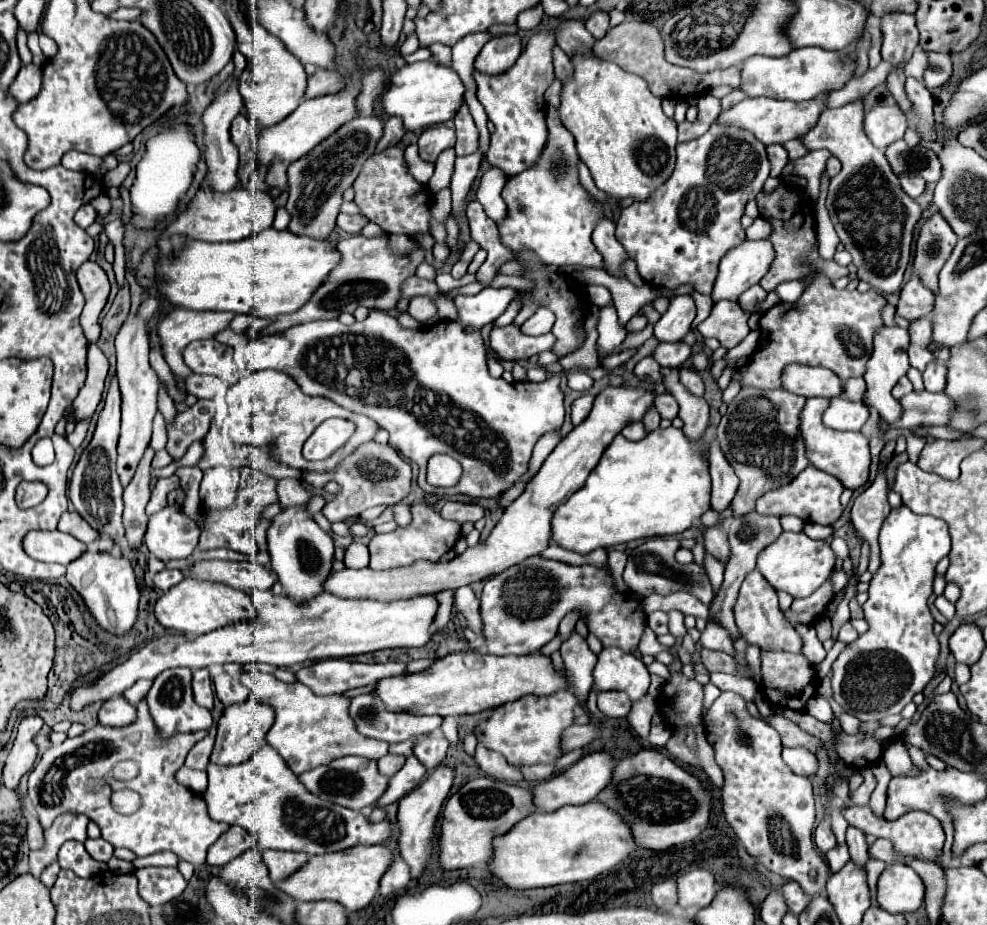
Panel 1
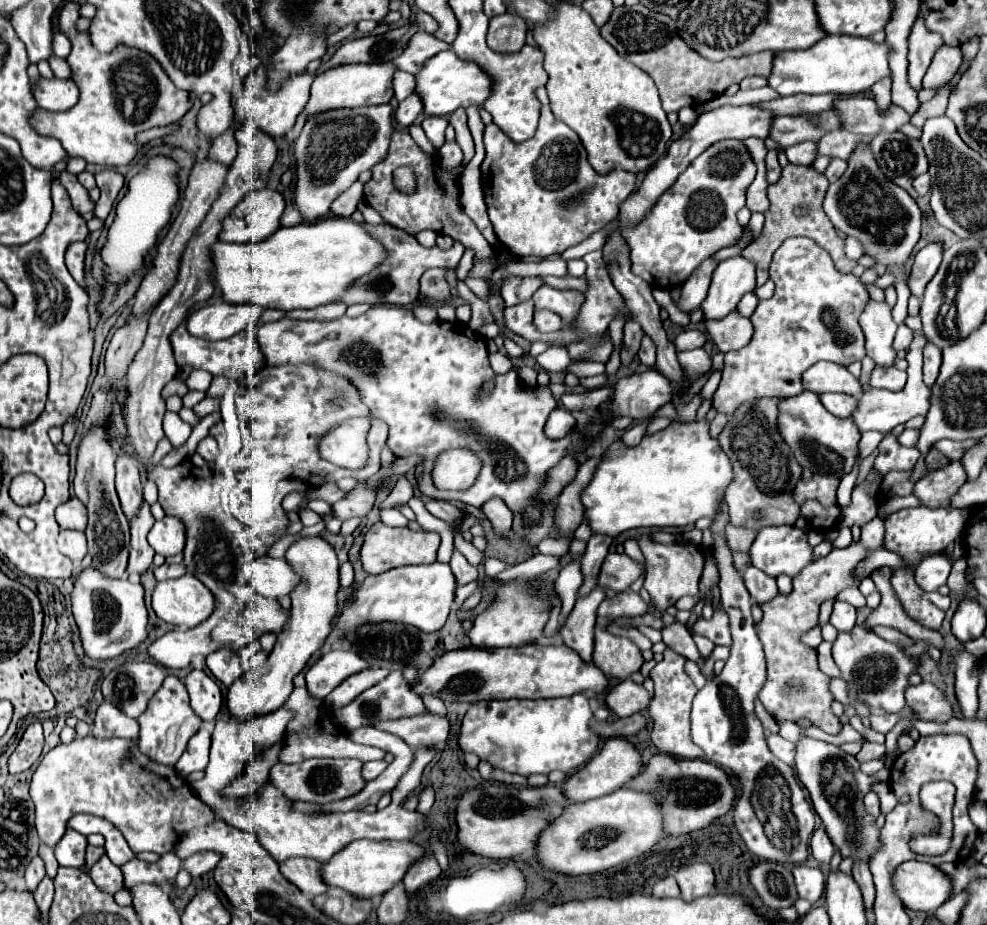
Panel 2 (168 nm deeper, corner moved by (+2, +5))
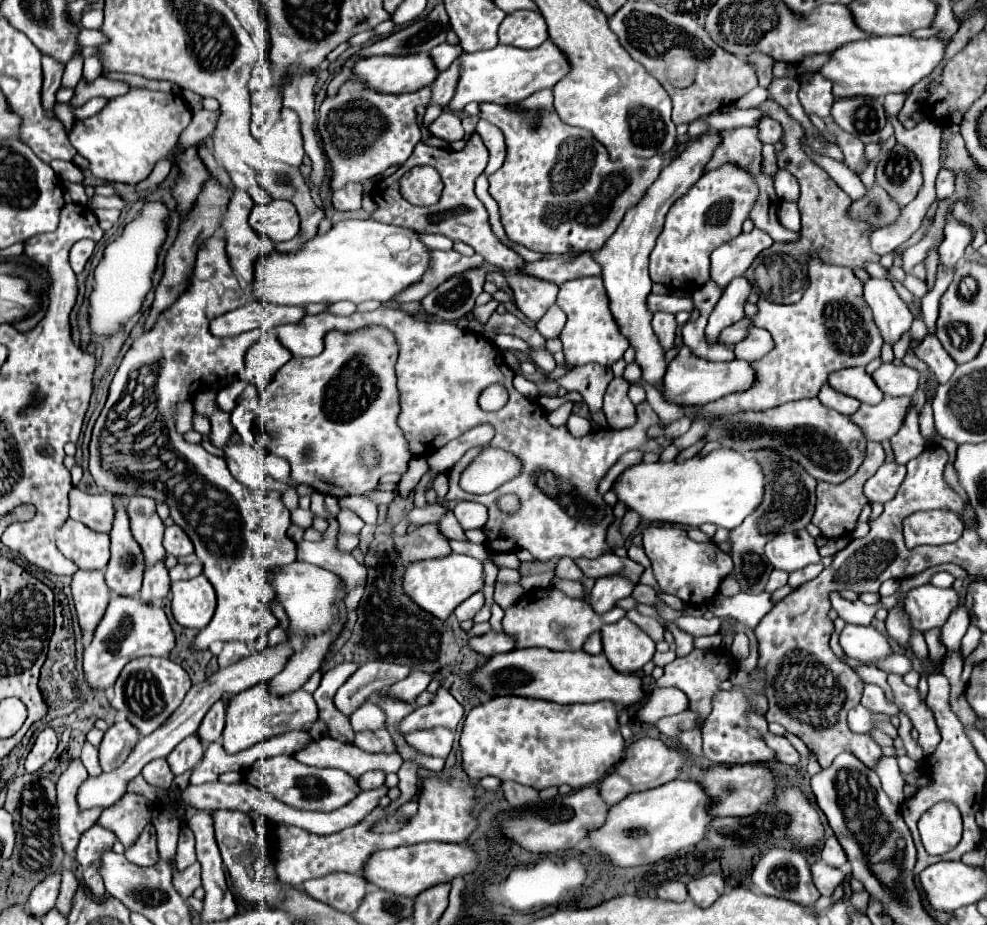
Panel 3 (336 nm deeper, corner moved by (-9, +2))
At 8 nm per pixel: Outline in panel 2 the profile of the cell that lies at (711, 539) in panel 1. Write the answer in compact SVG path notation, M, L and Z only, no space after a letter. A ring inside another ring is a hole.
M722 503L722 509L712 519L710 533L712 533L712 555L716 557L716 565L718 565L718 573L720 573L720 581L718 581L720 601L722 601L724 611L730 617L732 647L730 647L730 659L726 661L722 673L716 675L710 683L706 683L694 699L694 705L692 705L692 739L706 753L706 761L714 763L716 767L720 767L726 773L732 773L736 777L736 781L740 785L740 795L736 797L734 807L732 807L734 825L736 825L738 833L742 835L750 853L754 853L762 861L800 865L810 855L808 841L810 841L812 831L814 831L814 811L812 811L812 805L806 799L806 791L800 787L800 783L796 779L794 769L790 765L782 763L780 759L776 759L774 753L768 749L764 727L762 727L760 719L754 713L754 701L756 701L758 691L760 691L760 687L764 685L764 679L766 679L766 659L764 659L764 651L760 647L760 639L758 639L758 635L754 631L754 625L752 625L752 615L750 615L752 599L750 599L750 595L748 595L748 591L742 583L742 573L732 563L732 551L728 549L728 543L726 543L726 535L724 535L726 525L728 525L728 513L726 513L726 505Z

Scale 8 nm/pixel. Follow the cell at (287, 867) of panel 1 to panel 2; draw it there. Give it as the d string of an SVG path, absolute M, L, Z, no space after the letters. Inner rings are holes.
M292 857L292 859L280 861L278 867L280 867L280 873L310 899L328 889L320 879L320 873L318 873L320 863L316 859Z

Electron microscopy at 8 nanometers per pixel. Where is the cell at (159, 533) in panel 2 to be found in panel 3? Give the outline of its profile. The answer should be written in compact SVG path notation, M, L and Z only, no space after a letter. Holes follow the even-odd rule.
M169 526L165 528L165 540L163 540L163 546L167 548L169 554L173 556L187 556L187 554L193 554L193 544L191 540L187 538L187 534L179 528L179 526Z

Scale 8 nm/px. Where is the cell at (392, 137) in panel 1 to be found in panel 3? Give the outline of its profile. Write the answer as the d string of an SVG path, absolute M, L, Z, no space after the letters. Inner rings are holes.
M455 60L445 72L439 72L439 78L433 82L433 104L441 104L447 106L447 102L453 98L457 82L459 82L459 74L461 74L461 64L459 60Z

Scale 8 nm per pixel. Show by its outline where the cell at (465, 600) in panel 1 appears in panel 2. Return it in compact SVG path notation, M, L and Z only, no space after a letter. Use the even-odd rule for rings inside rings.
M454 551L452 561L450 561L450 567L452 567L452 573L454 573L458 585L466 585L466 583L470 583L470 581L474 581L474 579L478 577L478 569L472 567L472 565L464 559L464 555L458 553L458 551Z

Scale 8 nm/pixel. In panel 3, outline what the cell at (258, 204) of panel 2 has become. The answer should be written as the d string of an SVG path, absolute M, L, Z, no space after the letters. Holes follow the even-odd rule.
M273 200L269 206L255 206L249 222L273 244L291 240L299 232L297 208L287 200Z

